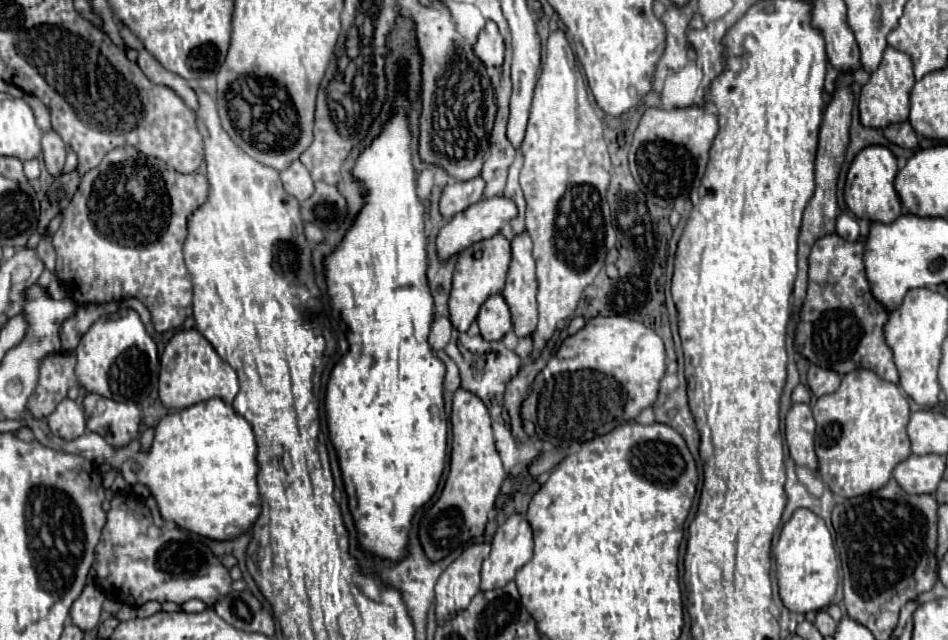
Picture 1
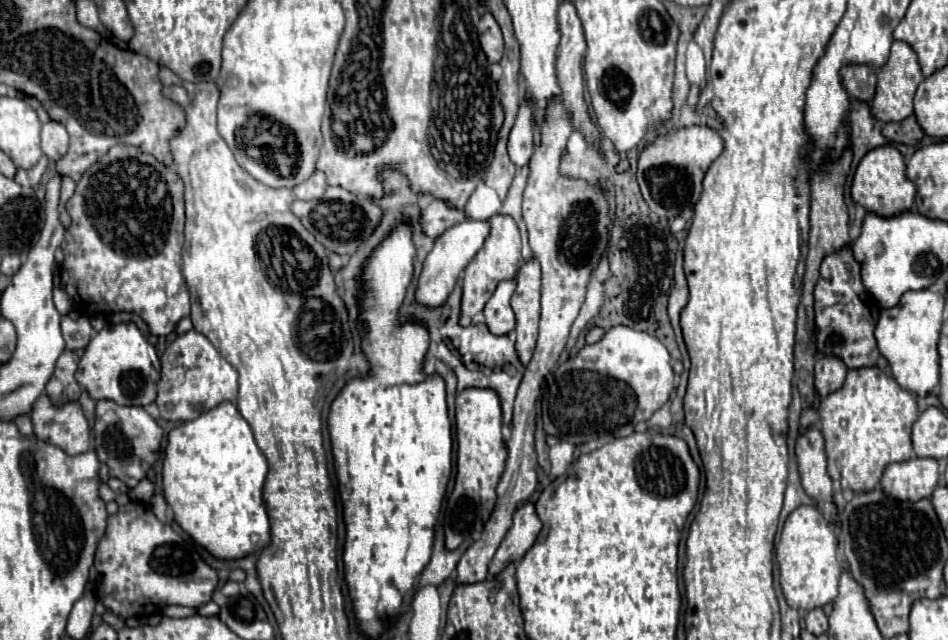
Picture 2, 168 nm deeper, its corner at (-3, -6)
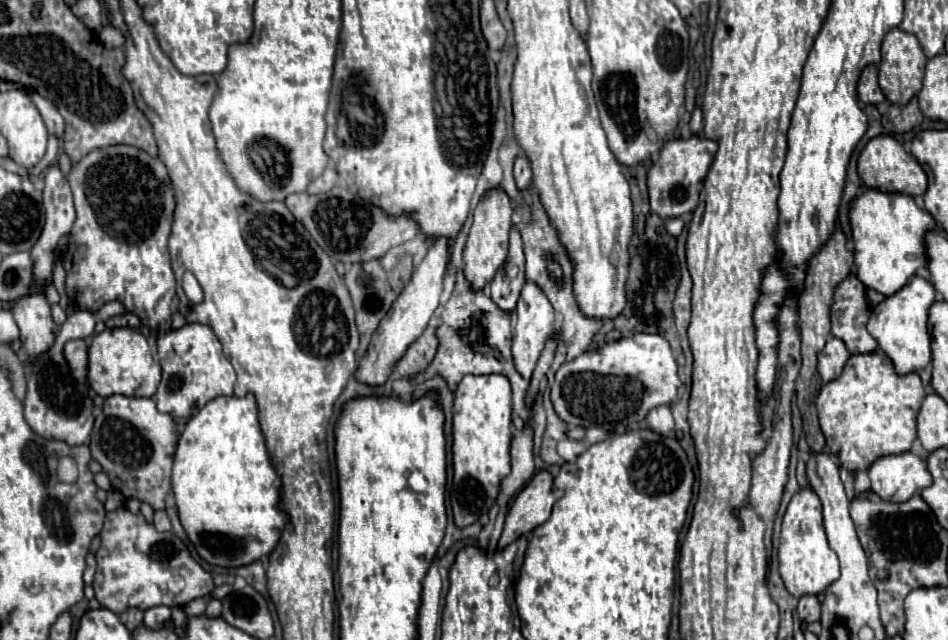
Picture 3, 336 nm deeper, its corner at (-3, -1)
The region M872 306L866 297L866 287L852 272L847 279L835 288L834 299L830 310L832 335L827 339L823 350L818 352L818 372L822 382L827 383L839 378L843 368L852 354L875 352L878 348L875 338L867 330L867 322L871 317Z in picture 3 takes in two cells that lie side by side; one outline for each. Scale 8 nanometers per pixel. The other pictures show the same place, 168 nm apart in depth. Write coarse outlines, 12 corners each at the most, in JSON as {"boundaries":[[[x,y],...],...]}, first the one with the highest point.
{"boundaries":[[[852,272],[835,288],[832,335],[850,354],[878,348],[867,330],[872,306]],[[829,336],[818,352],[822,382],[839,378],[850,356],[843,340]]]}

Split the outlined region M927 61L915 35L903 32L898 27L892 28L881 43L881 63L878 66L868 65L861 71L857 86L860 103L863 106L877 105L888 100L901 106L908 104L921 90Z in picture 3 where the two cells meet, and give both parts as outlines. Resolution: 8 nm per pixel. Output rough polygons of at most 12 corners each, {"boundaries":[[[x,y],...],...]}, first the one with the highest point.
{"boundaries":[[[885,34],[879,87],[903,106],[918,95],[927,61],[915,35]],[[878,67],[861,71],[857,92],[862,105],[885,102]]]}

